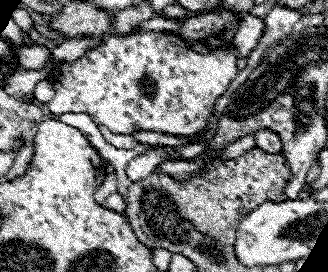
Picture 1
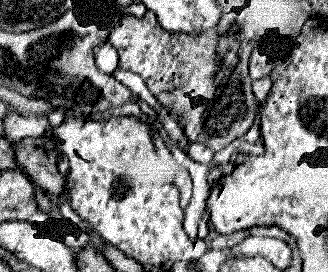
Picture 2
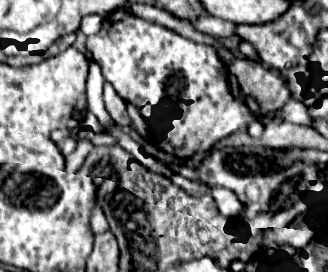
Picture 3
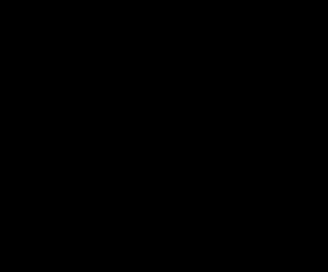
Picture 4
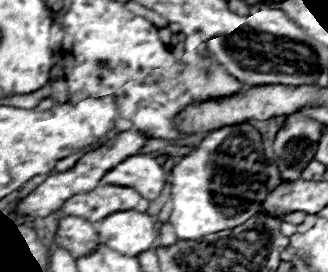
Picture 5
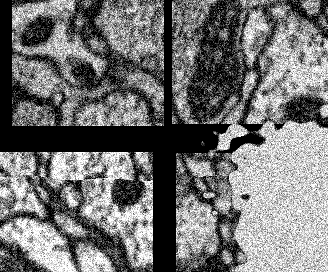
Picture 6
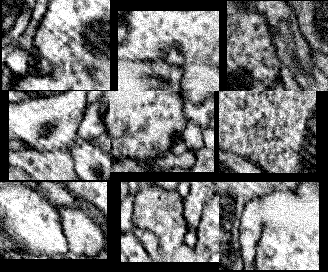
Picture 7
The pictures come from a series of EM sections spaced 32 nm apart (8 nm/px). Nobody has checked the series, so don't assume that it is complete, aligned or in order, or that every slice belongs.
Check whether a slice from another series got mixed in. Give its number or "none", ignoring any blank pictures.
5

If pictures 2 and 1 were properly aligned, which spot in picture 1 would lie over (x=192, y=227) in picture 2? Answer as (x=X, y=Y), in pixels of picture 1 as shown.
(x=78, y=123)

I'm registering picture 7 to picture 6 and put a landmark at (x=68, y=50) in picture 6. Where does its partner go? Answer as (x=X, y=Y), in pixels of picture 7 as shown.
(x=81, y=148)

